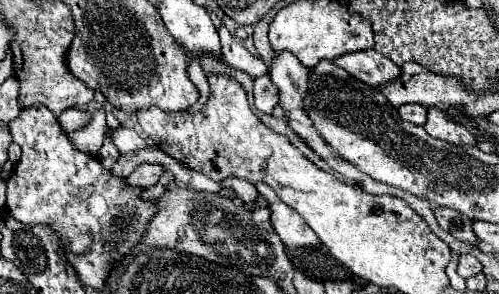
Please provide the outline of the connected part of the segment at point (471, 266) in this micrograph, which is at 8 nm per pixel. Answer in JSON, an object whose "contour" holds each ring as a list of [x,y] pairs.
{"contour":[[[460,254],[458,256],[458,270],[456,272],[462,278],[470,278],[470,276],[476,276],[476,274],[482,272],[482,264],[472,254]]]}

